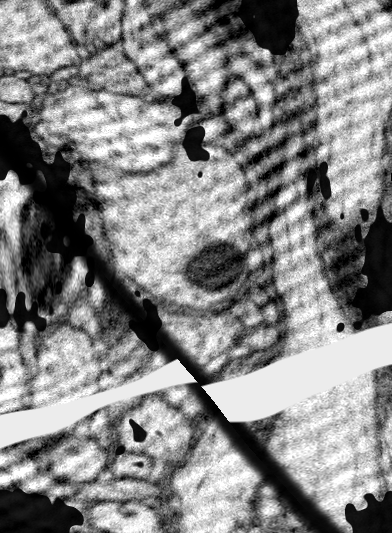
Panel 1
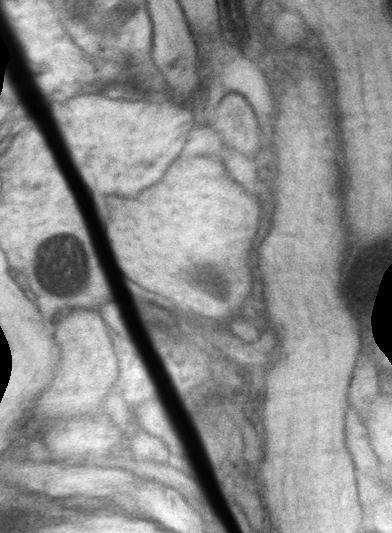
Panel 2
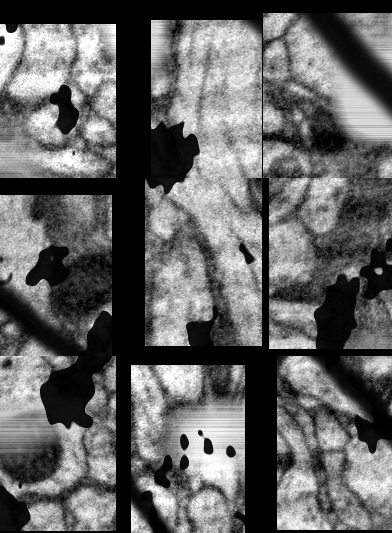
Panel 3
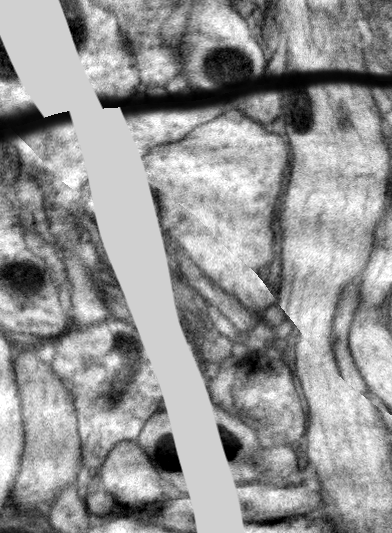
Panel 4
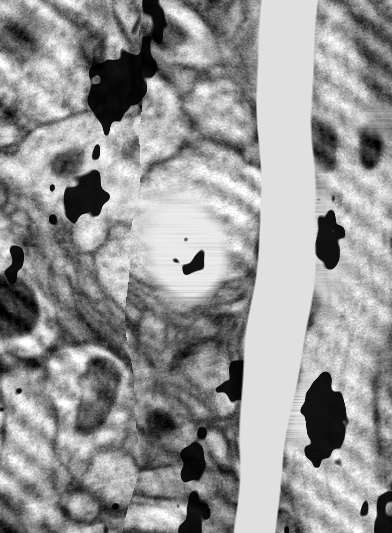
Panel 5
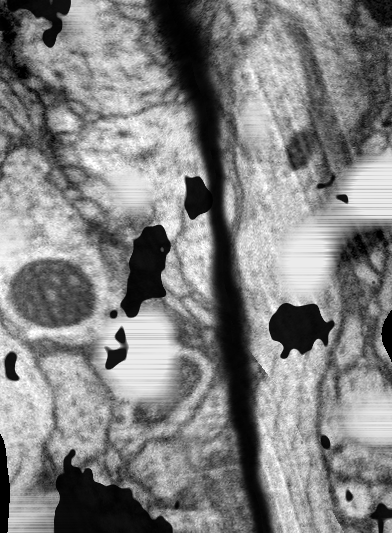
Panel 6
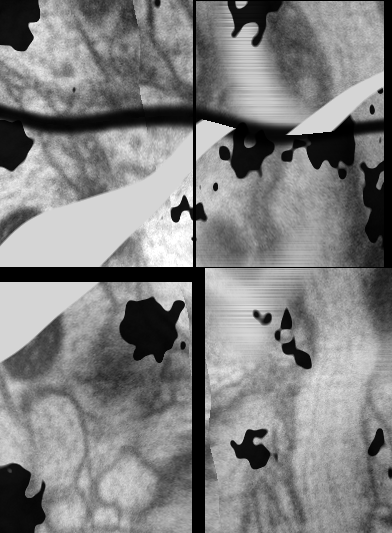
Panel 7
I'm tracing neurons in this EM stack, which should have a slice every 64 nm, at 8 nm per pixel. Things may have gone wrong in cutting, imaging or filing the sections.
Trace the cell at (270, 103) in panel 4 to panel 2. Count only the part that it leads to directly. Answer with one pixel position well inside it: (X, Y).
(242, 126)

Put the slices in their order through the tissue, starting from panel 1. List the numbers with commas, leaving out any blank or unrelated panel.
1, 7, 2, 3, 6, 5, 4

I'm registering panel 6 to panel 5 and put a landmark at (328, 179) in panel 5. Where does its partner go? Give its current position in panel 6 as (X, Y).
(250, 180)

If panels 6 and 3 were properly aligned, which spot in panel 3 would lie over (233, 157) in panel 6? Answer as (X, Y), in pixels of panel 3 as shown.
(378, 34)

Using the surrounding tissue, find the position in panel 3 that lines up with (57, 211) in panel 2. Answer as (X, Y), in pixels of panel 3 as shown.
(28, 389)

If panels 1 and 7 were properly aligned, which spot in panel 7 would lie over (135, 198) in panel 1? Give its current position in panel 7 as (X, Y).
(158, 223)

